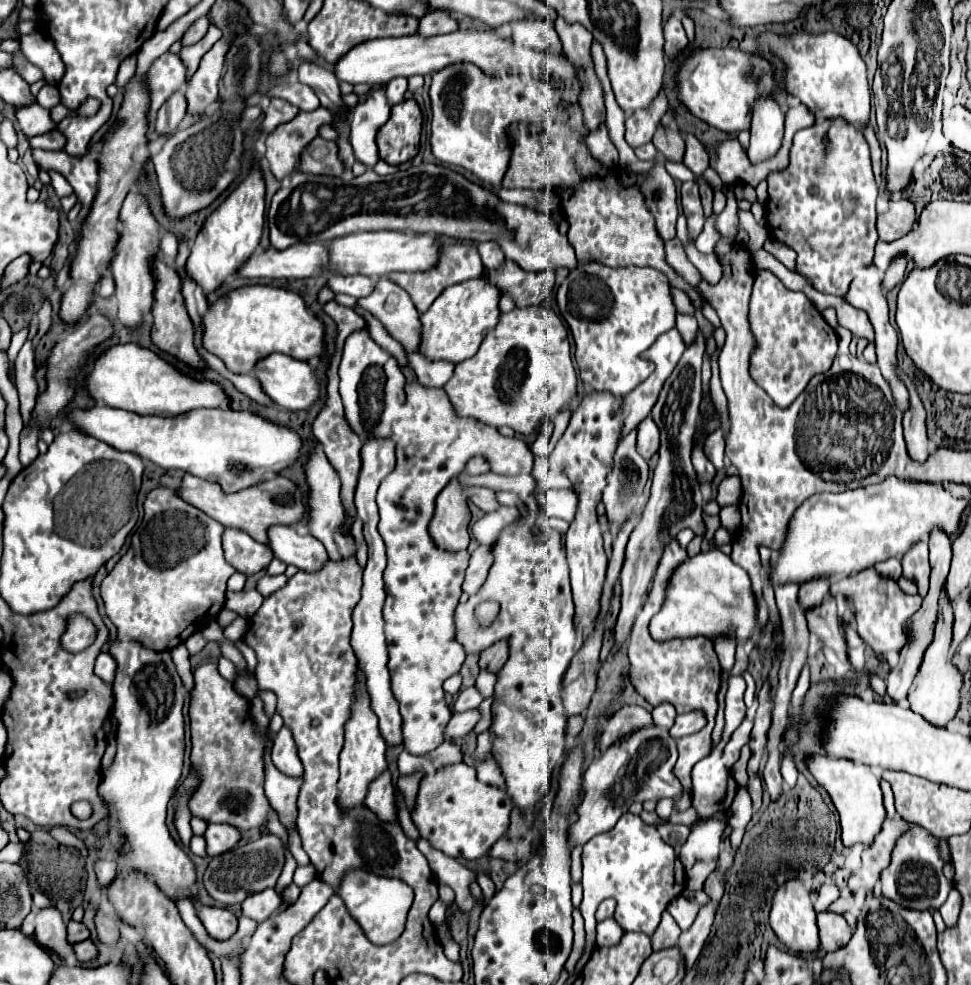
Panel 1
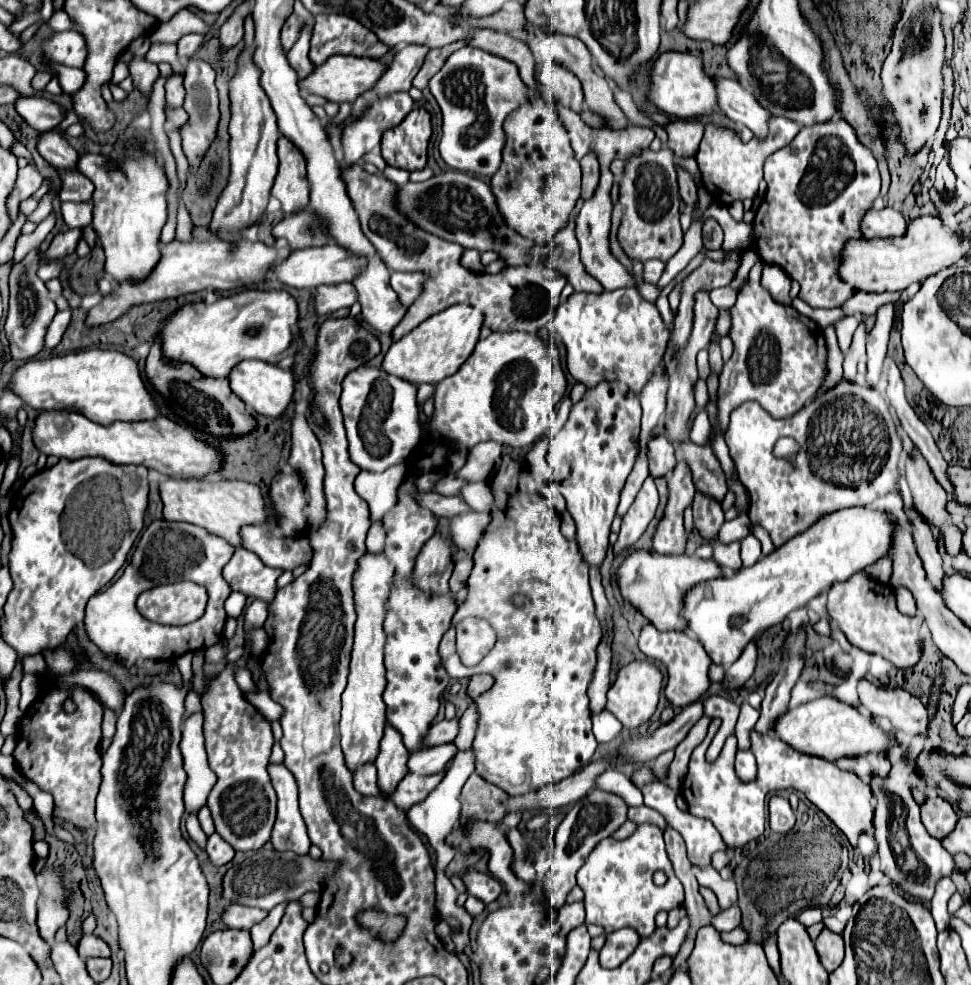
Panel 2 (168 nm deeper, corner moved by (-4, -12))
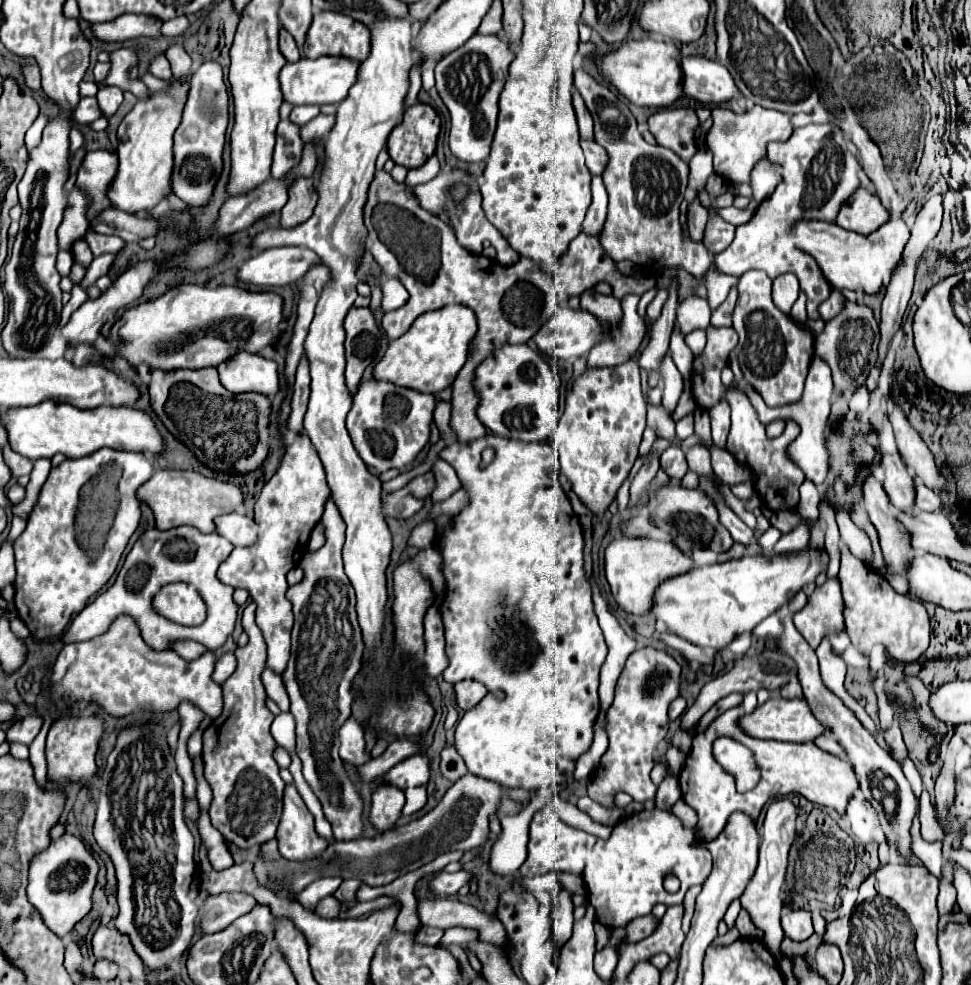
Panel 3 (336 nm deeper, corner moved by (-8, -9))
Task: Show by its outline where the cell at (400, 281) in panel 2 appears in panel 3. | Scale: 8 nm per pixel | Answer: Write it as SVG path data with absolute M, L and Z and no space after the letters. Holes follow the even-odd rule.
M393 277L383 281L383 311L399 309L407 301L407 297L409 297L409 293L403 287L403 283L399 283Z

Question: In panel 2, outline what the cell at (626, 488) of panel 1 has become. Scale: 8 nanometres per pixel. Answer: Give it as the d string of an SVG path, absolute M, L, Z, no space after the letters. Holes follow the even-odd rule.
M663 370L653 376L643 392L641 392L641 406L643 406L643 420L641 420L641 436L639 436L639 452L645 450L653 430L657 428L663 408L665 408L665 394L667 394L667 374Z

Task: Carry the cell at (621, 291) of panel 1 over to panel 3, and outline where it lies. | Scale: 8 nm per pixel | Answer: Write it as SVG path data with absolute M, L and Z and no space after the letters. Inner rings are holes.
M569 307L557 309L557 313L533 335L535 345L543 353L565 361L587 355L591 347L603 339L607 339L607 333L591 313L573 311Z

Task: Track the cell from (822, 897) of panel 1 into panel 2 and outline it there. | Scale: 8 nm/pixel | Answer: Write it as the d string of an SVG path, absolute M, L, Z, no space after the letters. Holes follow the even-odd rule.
M807 908L807 910L803 910L803 912L797 916L797 920L803 922L805 926L813 926L813 924L817 924L817 922L823 920L821 908Z

